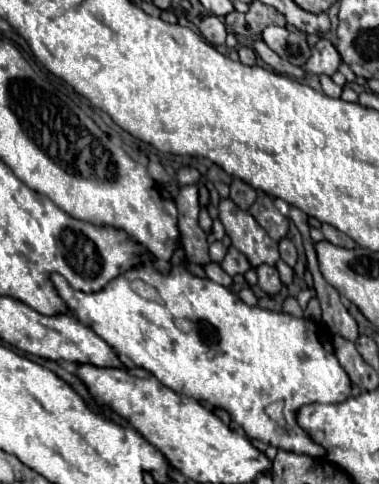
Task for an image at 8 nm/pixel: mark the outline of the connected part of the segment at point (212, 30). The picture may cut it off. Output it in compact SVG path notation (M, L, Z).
M204 16L198 30L212 46L224 44L224 40L226 40L226 26L224 26L222 18L218 18L218 16Z

